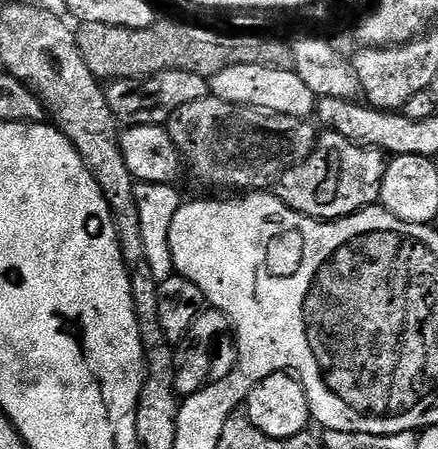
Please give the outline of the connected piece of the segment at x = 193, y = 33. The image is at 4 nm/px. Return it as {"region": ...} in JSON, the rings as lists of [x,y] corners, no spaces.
{"region":[[[172,20],[155,21],[148,29],[124,29],[116,25],[84,23],[77,28],[78,48],[84,57],[84,65],[100,81],[116,79],[144,80],[161,71],[183,71],[196,73],[205,79],[228,69],[232,65],[264,65],[268,69],[293,71],[294,58],[290,52],[291,44],[281,43],[278,39],[261,39],[258,35],[217,35],[206,27],[193,27],[190,23],[173,23]]]}

